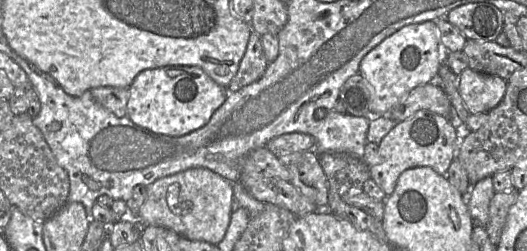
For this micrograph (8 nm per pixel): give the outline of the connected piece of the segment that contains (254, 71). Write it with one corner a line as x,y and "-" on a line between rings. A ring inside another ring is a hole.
252,31
246,51
242,57
238,71
227,87
229,93
259,80
265,73
268,62
260,40
261,36

